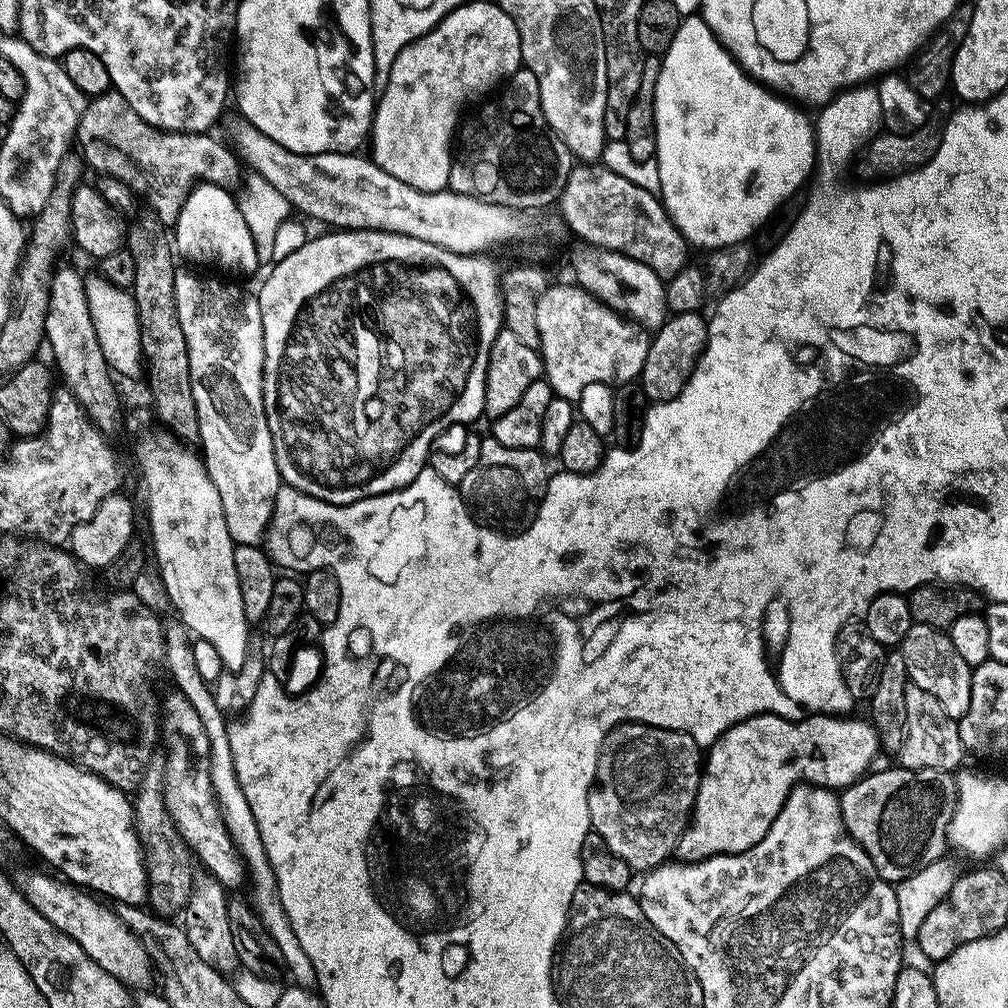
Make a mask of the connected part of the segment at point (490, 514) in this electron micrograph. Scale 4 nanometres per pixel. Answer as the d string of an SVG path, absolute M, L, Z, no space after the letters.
M491 434L485 435L480 441L478 450L478 462L474 462L474 470L462 478L458 486L460 495L463 496L465 504L481 521L495 526L500 530L516 530L527 525L528 521L536 515L536 509L540 506L546 490L548 489L549 457L543 451L534 448L515 448L514 446L502 446Z

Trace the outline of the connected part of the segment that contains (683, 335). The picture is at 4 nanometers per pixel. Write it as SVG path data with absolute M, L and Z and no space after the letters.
M677 312L669 315L662 327L655 329L648 341L646 362L638 377L645 401L669 400L679 394L682 386L686 386L694 366L704 352L704 343L708 341L708 320L702 317L700 312Z

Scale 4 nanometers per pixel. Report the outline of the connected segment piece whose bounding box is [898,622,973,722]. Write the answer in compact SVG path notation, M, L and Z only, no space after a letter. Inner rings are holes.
M913 622L906 638L898 646L898 651L906 662L909 681L926 690L926 694L934 694L942 710L946 710L952 720L960 721L966 710L970 710L973 669L958 654L958 650L954 650L954 642L950 642L947 631Z

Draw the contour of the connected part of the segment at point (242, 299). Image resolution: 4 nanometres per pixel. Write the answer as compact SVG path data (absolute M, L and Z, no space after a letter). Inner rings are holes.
M177 271L174 278L174 302L178 306L178 323L182 326L182 334L186 334L186 346L190 354L190 386L194 390L194 406L198 410L198 430L200 438L199 447L204 447L202 459L206 470L210 474L210 482L218 489L218 498L222 498L222 514L226 514L226 530L230 530L230 538L233 544L254 544L259 545L265 539L269 525L272 522L272 511L275 510L275 502L278 492L282 487L278 462L274 454L274 442L270 434L268 419L264 413L264 331L262 330L262 310L259 299L252 296L244 288L236 284L227 284L227 279L211 280L211 275L200 274L195 276L192 272Z

